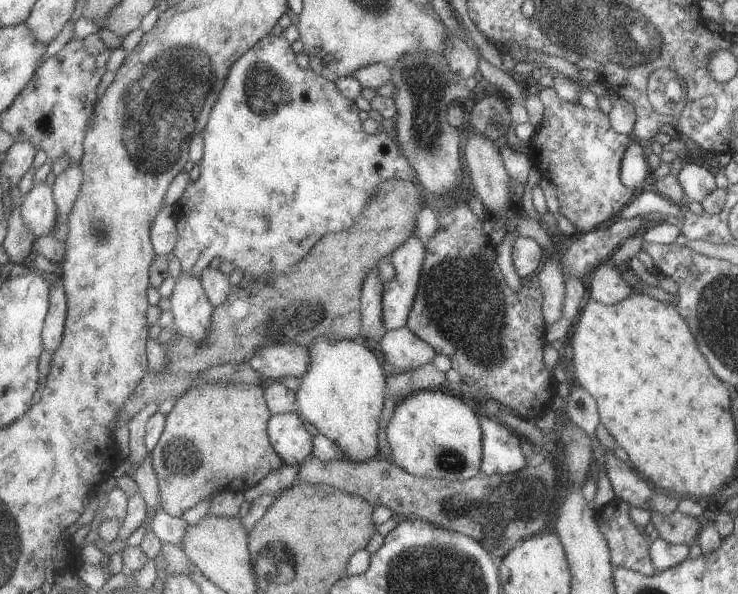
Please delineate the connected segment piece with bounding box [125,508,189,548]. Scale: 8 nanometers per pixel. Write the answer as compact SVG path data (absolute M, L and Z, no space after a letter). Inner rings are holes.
M158 508L152 514L152 520L146 522L140 530L136 530L128 540L126 540L128 547L140 545L146 533L156 532L158 536L165 543L176 544L176 546L184 547L184 538L186 538L186 530L188 529L188 522L181 517L172 516L164 508Z

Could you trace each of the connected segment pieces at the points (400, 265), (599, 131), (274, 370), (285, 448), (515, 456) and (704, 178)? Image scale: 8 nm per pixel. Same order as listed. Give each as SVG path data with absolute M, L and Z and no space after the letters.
M414 236L410 238L404 246L400 246L391 258L397 273L393 280L386 283L384 293L384 318L386 326L390 331L409 326L409 320L412 311L415 309L417 297L419 296L425 262L428 256L428 247L425 241L426 240L421 240L419 236Z
M544 87L537 95L544 105L544 118L528 145L528 153L541 176L556 186L560 214L568 218L579 233L590 232L611 222L620 215L624 206L636 198L634 191L620 180L622 157L632 142L630 136L612 128L609 114L600 109L589 109L579 102L564 100L556 94L554 87Z
M272 344L258 350L252 366L266 378L283 380L289 376L304 378L312 366L312 352L299 344Z
M277 414L269 426L272 442L286 464L304 464L315 453L315 436L308 430L304 416Z
M485 413L481 415L485 436L483 471L492 476L522 470L526 466L526 456L520 450L522 440L495 417L487 416Z
M684 162L676 177L690 201L701 203L708 194L716 190L714 174L696 162Z

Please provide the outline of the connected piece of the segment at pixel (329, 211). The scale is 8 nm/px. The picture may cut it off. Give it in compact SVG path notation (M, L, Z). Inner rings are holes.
M267 36L239 61L236 61L235 65L232 66L226 88L224 88L224 92L212 112L209 125L204 132L206 154L204 160L200 163L202 173L197 180L191 182L186 194L178 203L180 240L174 254L181 260L182 268L186 272L190 272L192 276L202 276L204 270L216 258L222 258L224 261L234 264L238 270L242 270L245 278L260 279L262 276L268 277L272 274L288 272L292 266L300 264L312 252L316 244L328 234L350 230L362 218L366 206L374 200L374 196L378 194L382 182L391 179L405 179L406 181L419 183L418 171L402 150L399 139L394 140L385 128L376 134L368 134L362 128L360 111L356 101L342 94L340 88L336 86L336 82L318 74L313 68L304 68L300 64L299 54L296 54L292 42L286 40L283 36Z

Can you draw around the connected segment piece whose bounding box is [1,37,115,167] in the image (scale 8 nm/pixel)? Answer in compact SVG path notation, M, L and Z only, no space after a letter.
M73 38L57 54L39 67L36 78L26 86L14 106L2 116L3 130L16 142L30 142L38 150L46 152L49 159L57 162L68 155L70 167L83 164L85 141L90 119L95 114L98 86L108 72L108 60L114 48L96 56L86 50L84 39Z

